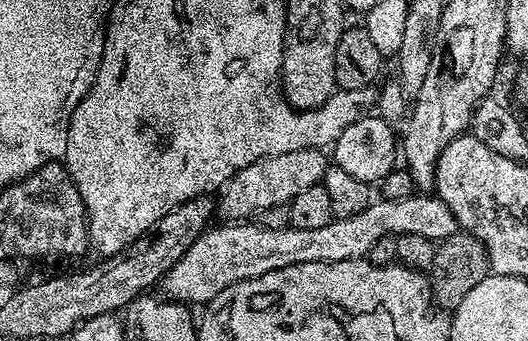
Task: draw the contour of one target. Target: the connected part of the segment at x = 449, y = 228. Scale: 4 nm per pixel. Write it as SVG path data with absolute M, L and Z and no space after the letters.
M416 192L408 200L374 200L364 212L356 216L335 218L324 224L324 228L268 228L261 224L218 224L211 225L176 260L176 264L165 274L160 283L171 303L211 302L224 288L237 282L252 280L272 272L276 268L288 268L292 264L316 264L317 262L339 262L353 258L365 258L376 240L400 234L424 236L435 244L443 238L459 233L460 227L452 208L430 192Z

